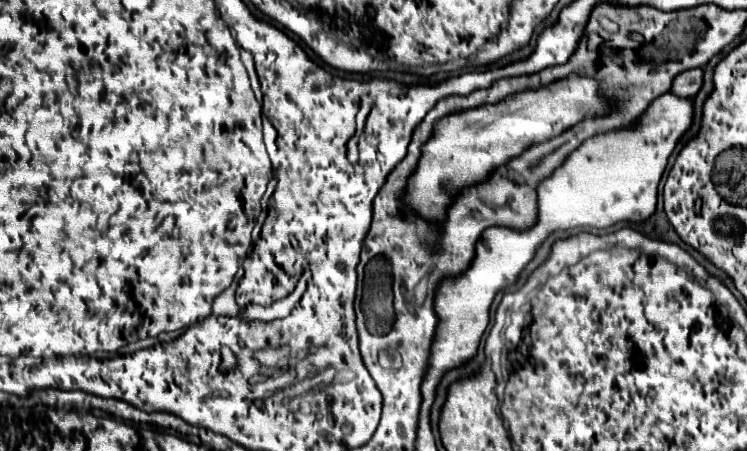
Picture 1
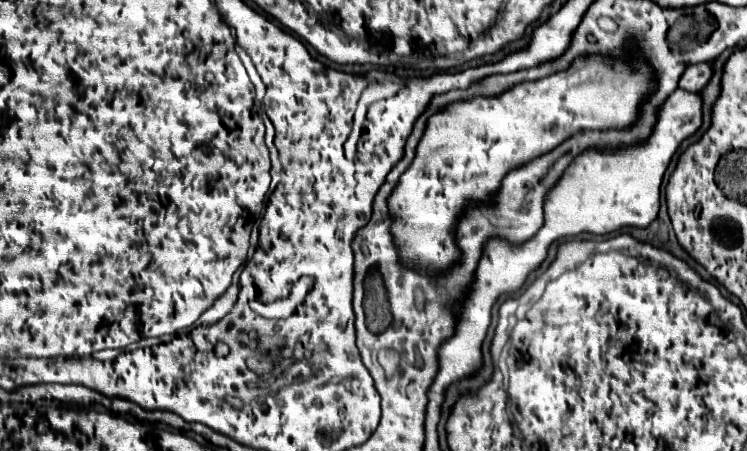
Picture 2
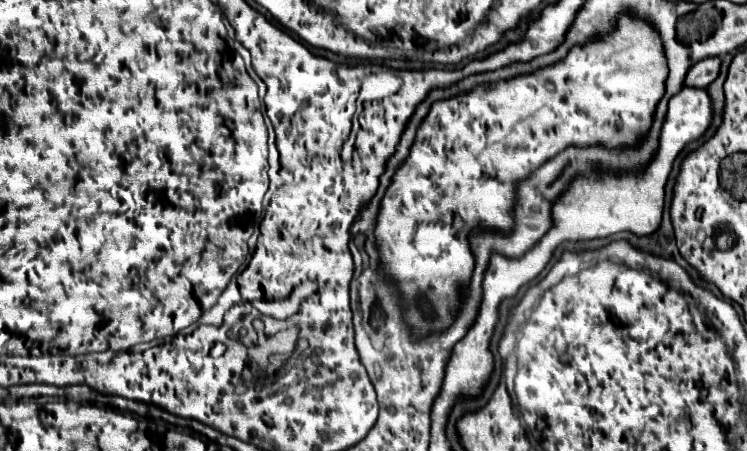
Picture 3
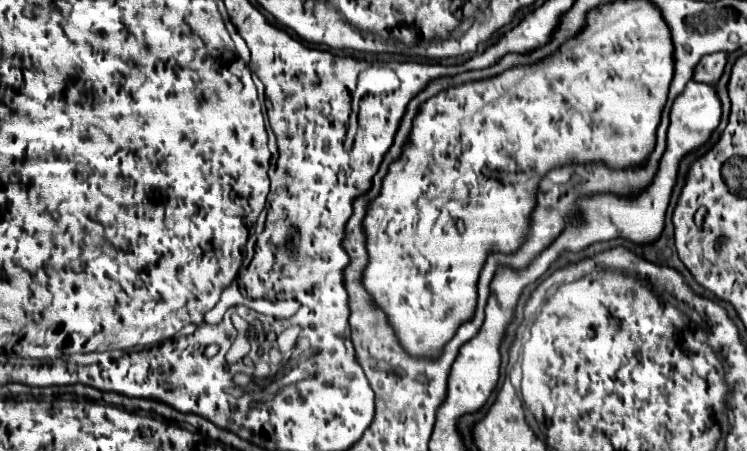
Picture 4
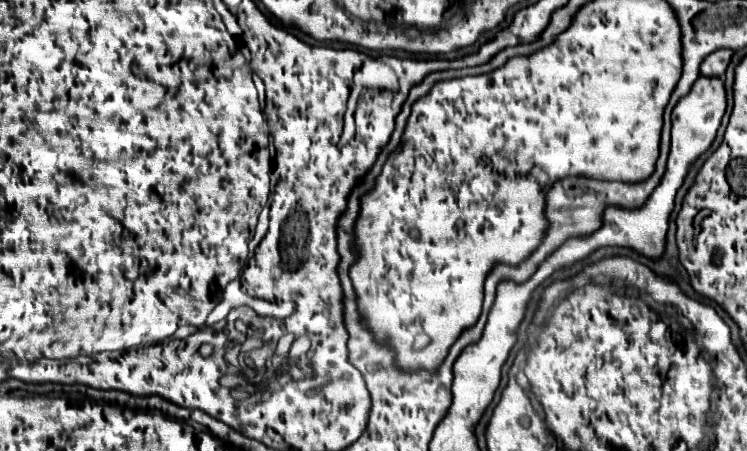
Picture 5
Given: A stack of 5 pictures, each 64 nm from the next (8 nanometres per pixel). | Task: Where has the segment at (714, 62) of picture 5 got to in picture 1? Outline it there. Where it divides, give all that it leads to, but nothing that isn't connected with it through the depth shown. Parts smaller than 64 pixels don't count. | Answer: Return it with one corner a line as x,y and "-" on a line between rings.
702,68
686,70
686,72
676,76
670,92
676,94
676,96
696,96
698,90
702,88
702,80
704,80
704,70

